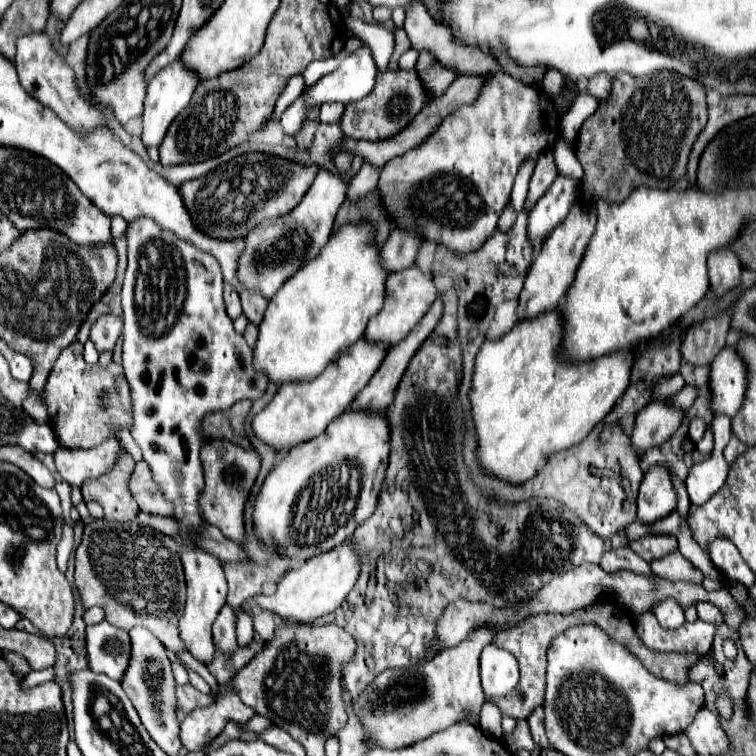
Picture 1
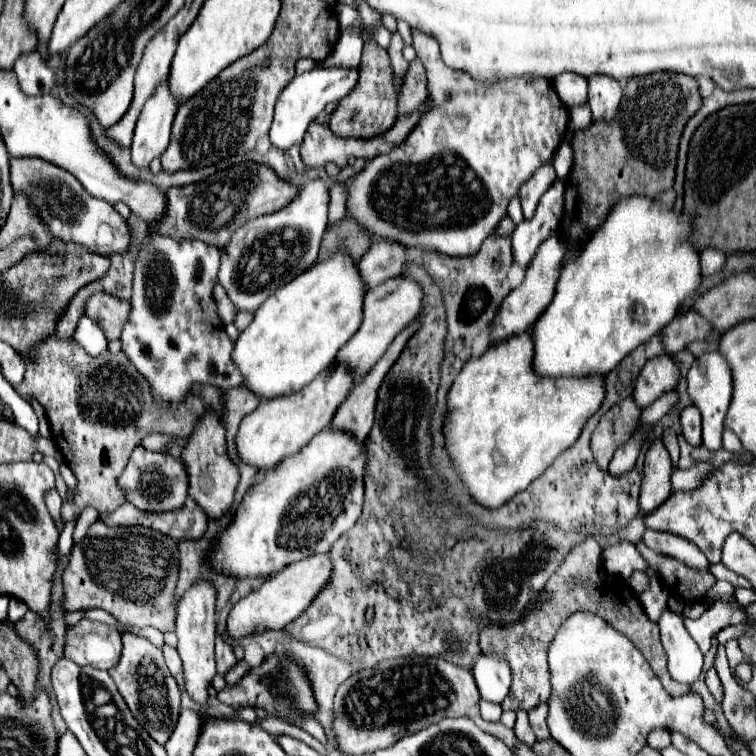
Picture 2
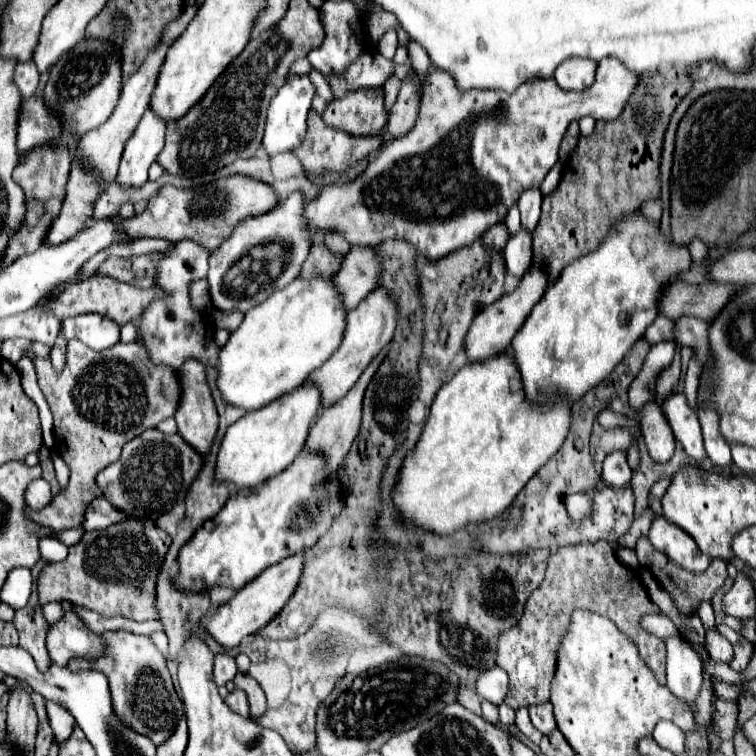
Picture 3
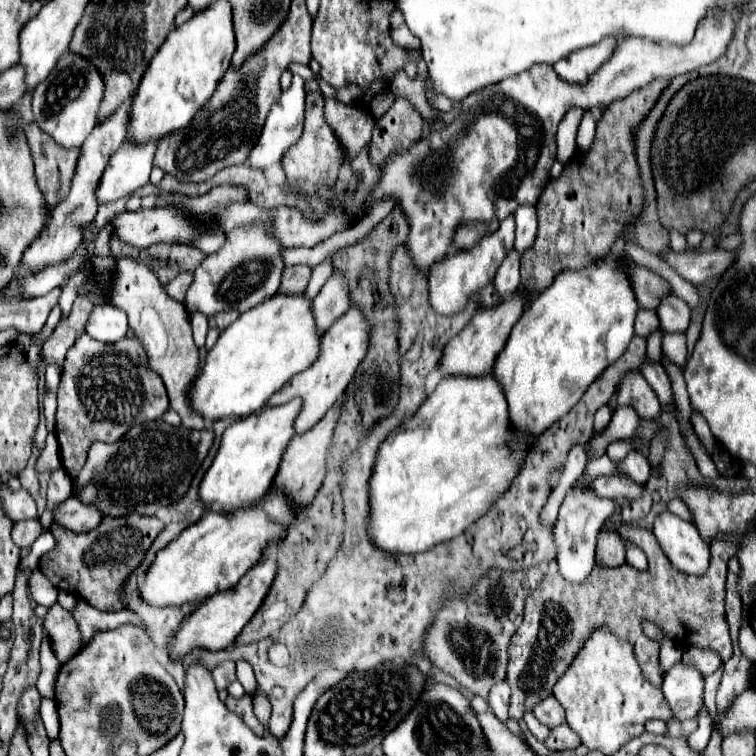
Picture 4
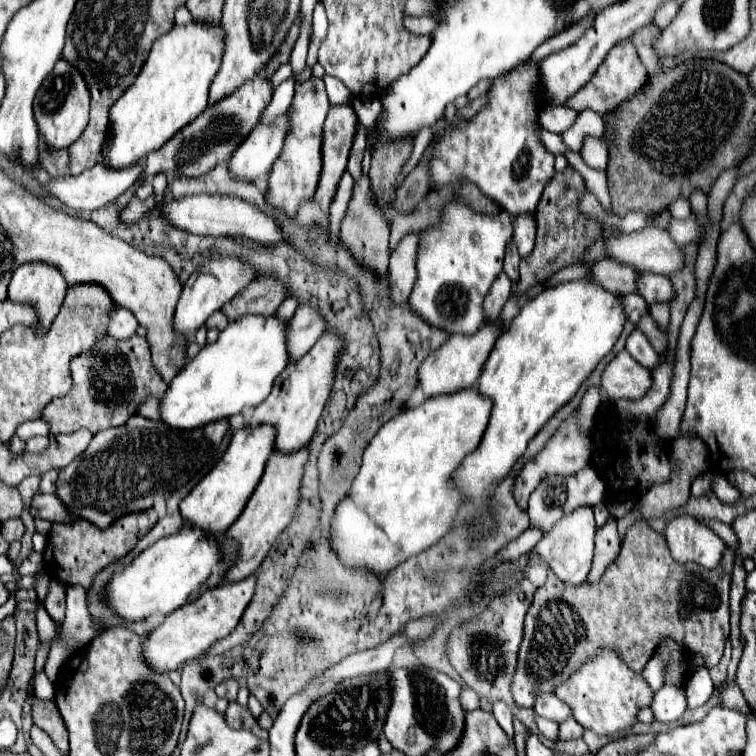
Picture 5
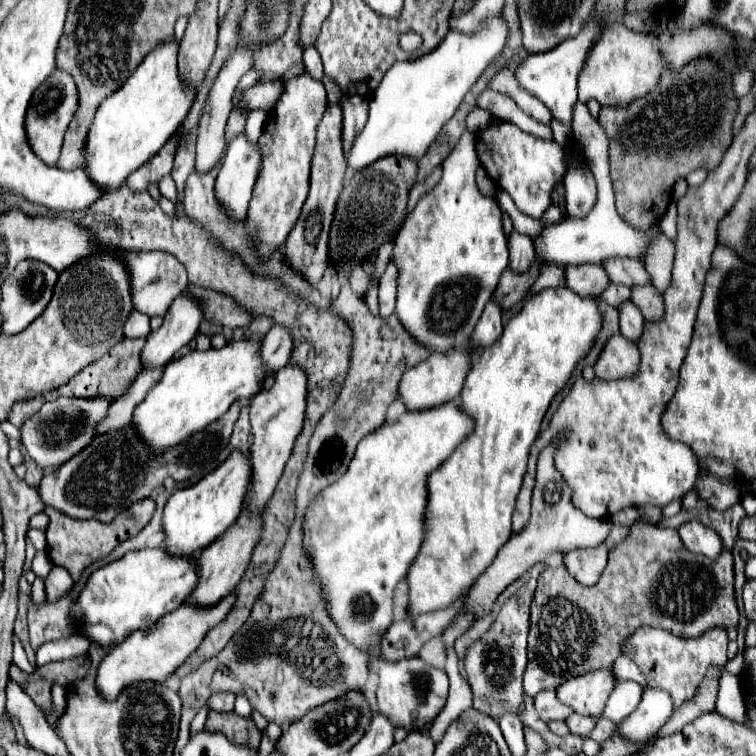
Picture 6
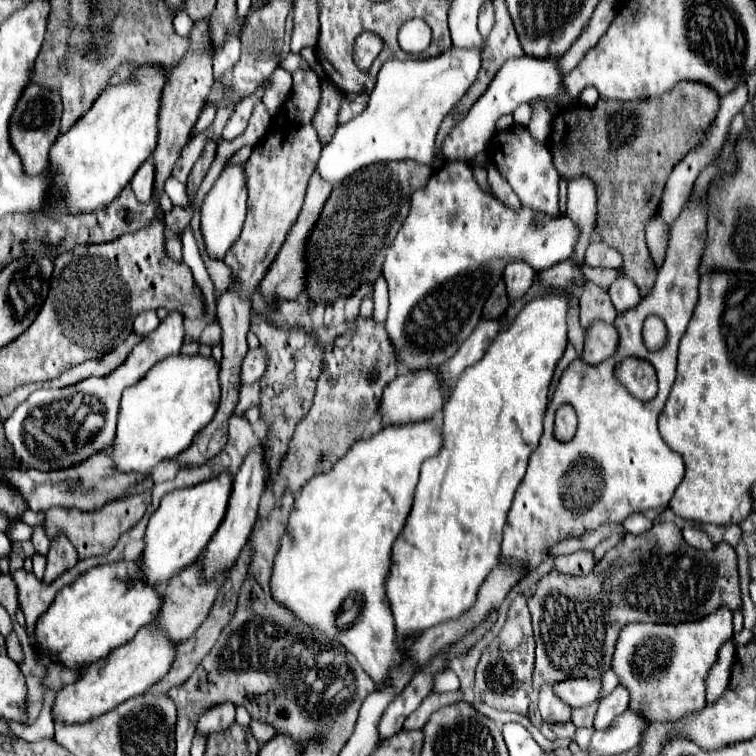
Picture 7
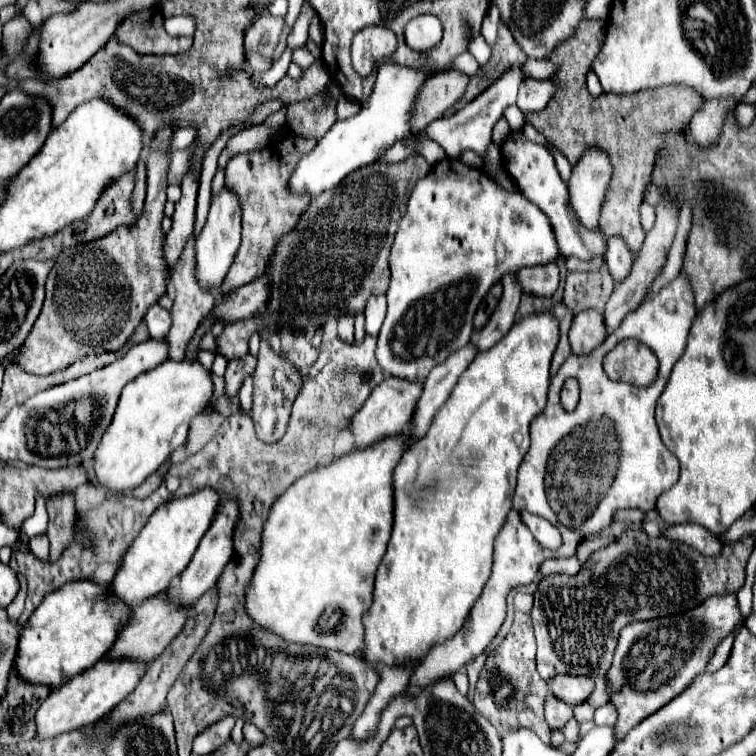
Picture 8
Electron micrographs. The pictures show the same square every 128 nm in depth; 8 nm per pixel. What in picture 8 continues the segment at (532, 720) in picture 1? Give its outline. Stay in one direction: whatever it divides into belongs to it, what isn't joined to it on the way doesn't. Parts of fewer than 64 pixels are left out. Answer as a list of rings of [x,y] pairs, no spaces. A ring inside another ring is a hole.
[[[548,694],[546,696],[546,704],[544,704],[544,714],[546,714],[548,726],[552,730],[560,730],[572,718],[572,706],[564,704],[554,694]]]

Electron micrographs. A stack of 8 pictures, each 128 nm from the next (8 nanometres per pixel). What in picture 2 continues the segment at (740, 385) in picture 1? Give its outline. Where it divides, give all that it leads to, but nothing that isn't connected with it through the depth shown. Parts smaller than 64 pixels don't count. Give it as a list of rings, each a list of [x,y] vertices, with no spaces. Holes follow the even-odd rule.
[[[708,352],[702,354],[688,372],[688,394],[694,402],[694,406],[702,414],[702,444],[716,452],[722,448],[722,428],[724,418],[728,412],[728,404],[732,402],[732,372],[728,368],[728,362],[720,352]]]

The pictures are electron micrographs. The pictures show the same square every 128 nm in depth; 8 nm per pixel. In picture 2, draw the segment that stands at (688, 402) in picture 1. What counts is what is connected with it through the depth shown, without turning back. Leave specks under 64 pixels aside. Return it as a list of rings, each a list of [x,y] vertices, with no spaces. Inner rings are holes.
[[[666,392],[654,404],[650,404],[648,408],[642,410],[640,422],[642,424],[656,424],[656,420],[660,420],[664,414],[668,414],[676,402],[678,402],[678,392]]]

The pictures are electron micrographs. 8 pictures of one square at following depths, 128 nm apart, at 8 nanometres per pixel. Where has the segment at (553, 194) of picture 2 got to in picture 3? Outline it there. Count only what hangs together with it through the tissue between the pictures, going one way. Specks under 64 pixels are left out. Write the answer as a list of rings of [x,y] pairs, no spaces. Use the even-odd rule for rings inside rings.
[[[558,162],[558,164],[548,172],[548,176],[544,178],[544,182],[542,182],[542,186],[540,186],[542,196],[548,196],[548,194],[552,194],[552,192],[554,192],[556,184],[560,182],[560,176],[562,176],[562,164]],[[518,230],[508,240],[508,244],[504,248],[504,258],[506,258],[508,274],[514,274],[514,276],[522,278],[522,274],[532,264],[532,232]]]

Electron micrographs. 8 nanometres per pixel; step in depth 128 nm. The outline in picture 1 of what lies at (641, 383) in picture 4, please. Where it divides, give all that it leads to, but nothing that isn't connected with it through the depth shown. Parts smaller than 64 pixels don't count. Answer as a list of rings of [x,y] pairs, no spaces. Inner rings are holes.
[[[652,466],[640,484],[638,522],[652,526],[676,510],[676,492],[664,466]]]

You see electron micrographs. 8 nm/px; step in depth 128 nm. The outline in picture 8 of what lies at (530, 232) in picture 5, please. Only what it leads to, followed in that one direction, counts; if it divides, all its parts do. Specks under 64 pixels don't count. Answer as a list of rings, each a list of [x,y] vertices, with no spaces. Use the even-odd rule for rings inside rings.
[[[512,272],[502,276],[502,286],[504,286],[504,294],[502,294],[502,300],[500,300],[496,312],[492,314],[492,318],[488,320],[488,324],[482,330],[472,334],[472,342],[478,346],[480,352],[492,348],[500,338],[506,336],[506,332],[514,324],[514,314],[518,310],[522,288],[516,280],[516,274],[512,274]]]

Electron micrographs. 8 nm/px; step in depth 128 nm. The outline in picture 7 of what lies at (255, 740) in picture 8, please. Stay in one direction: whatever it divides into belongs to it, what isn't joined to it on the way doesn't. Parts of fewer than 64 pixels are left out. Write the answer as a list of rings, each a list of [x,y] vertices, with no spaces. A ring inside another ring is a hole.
[[[252,720],[250,730],[252,730],[252,734],[254,734],[254,738],[258,740],[258,744],[260,744],[260,746],[264,746],[268,740],[272,740],[272,738],[276,736],[276,730],[274,730],[270,724],[256,722],[256,720]]]

